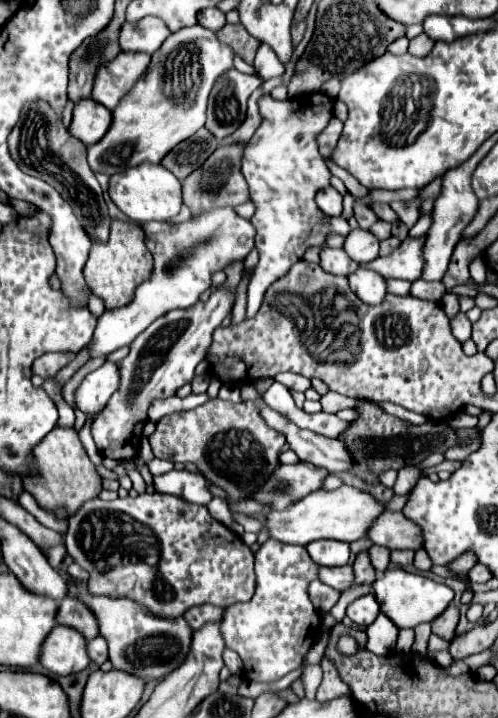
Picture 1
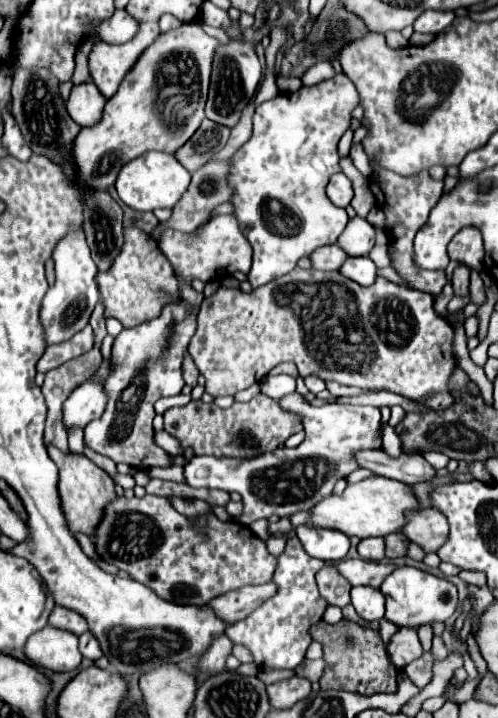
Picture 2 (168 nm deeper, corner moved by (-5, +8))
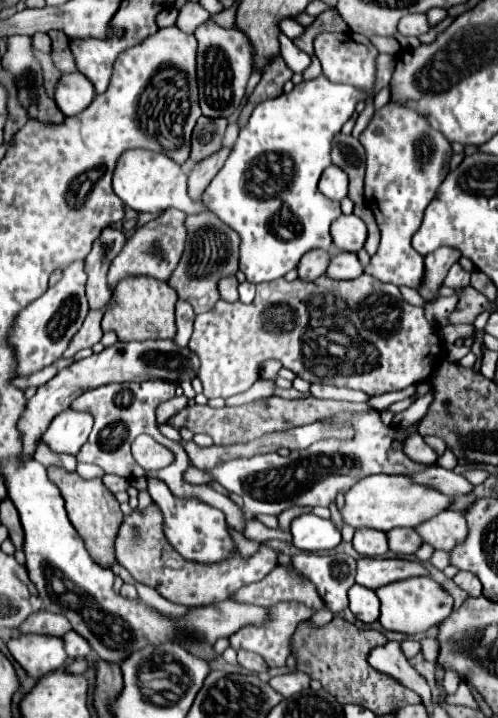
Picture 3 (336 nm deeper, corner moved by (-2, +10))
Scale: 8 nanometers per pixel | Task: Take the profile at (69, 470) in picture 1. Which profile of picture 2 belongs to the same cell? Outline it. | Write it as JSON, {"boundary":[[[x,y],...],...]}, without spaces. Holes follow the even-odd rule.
{"boundary":[[[48,444],[48,454],[60,468],[60,478],[58,478],[58,494],[60,494],[60,504],[62,512],[66,516],[66,522],[72,532],[84,532],[92,536],[92,524],[100,520],[100,508],[108,504],[114,496],[114,480],[110,474],[106,474],[100,466],[96,466],[90,458],[84,454],[76,452],[62,452]]]}

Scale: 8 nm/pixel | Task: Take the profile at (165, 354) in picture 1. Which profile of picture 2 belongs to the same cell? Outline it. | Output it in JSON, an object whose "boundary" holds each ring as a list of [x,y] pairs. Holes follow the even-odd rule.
{"boundary":[[[180,298],[178,302],[166,304],[158,318],[126,328],[114,338],[110,376],[106,380],[108,404],[104,414],[84,428],[84,442],[94,448],[94,452],[104,454],[114,462],[126,462],[138,470],[170,466],[170,456],[152,440],[152,420],[156,416],[152,414],[152,406],[162,396],[182,392],[182,360],[192,336],[196,334],[196,318],[198,310]]]}

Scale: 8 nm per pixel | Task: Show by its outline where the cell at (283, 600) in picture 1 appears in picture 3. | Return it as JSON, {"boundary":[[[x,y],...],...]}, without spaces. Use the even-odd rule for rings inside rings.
{"boundary":[[[281,602],[271,606],[271,618],[261,628],[245,628],[235,632],[231,640],[231,648],[235,650],[251,650],[263,656],[269,668],[285,666],[289,650],[289,638],[293,636],[299,622],[313,616],[313,610],[297,604],[297,602]]]}

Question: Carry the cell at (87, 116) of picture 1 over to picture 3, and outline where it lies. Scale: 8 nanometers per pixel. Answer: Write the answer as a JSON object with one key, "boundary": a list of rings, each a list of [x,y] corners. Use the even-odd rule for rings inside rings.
{"boundary":[[[81,72],[61,74],[55,86],[55,104],[65,116],[79,114],[81,110],[85,110],[85,106],[89,106],[89,102],[93,102],[93,98],[93,84]]]}

